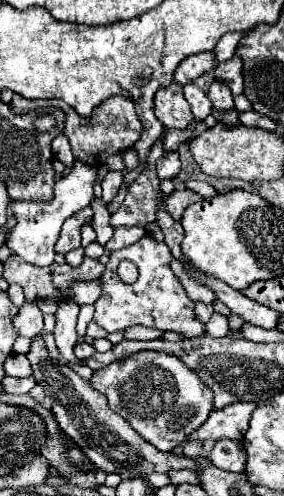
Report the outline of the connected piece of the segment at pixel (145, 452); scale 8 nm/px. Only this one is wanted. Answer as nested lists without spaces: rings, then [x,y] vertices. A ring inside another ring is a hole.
[[[41,337],[33,339],[27,359],[31,361],[35,381],[43,385],[47,397],[51,399],[51,411],[55,413],[61,431],[77,443],[77,447],[89,457],[89,461],[97,469],[103,469],[105,473],[119,473],[121,479],[147,479],[147,475],[153,471],[165,473],[171,469],[199,469],[199,465],[193,459],[175,453],[163,453],[155,449],[151,443],[147,443],[143,437],[139,437],[139,433],[135,433],[135,429],[131,429],[131,425],[127,425],[123,417],[119,417],[115,411],[107,407],[107,399],[99,391],[89,387],[89,383],[67,365],[49,359],[49,353]]]

